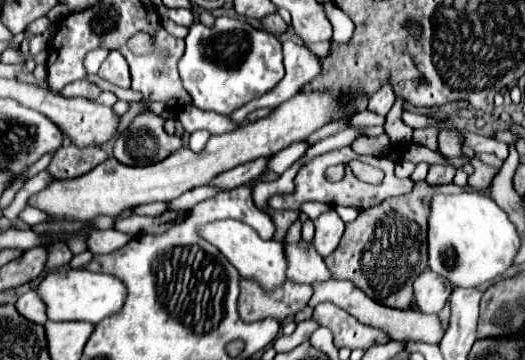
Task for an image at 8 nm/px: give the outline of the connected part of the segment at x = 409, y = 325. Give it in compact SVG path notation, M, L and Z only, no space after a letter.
M324 280L322 284L312 284L312 290L314 290L314 294L308 304L310 308L318 306L320 302L332 302L338 308L350 312L362 324L376 326L376 328L384 330L392 340L412 340L412 342L430 342L430 344L438 344L442 340L442 328L440 328L440 320L436 316L424 314L420 310L386 308L386 306L374 302L372 298L368 298L360 288L356 288L354 284L350 284L346 280Z

